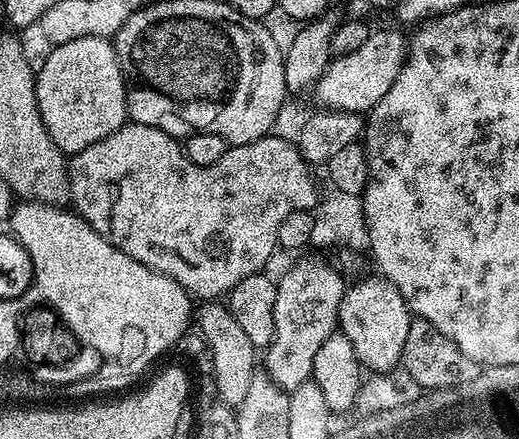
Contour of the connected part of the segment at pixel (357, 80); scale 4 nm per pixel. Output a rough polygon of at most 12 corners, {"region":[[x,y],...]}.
{"region":[[376,28],[329,62],[316,106],[370,113],[407,62],[408,38]]}

